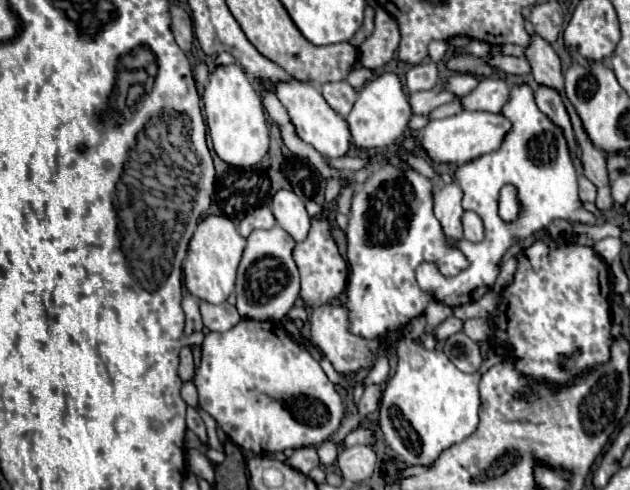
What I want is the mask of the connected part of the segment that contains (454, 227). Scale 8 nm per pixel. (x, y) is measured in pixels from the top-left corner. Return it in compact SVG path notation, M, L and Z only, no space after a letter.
M441 177L439 184L433 186L434 215L440 221L442 231L448 237L448 241L460 241L464 237L462 235L462 221L460 221L460 217L464 213L464 209L460 205L462 191L456 183L444 184Z

